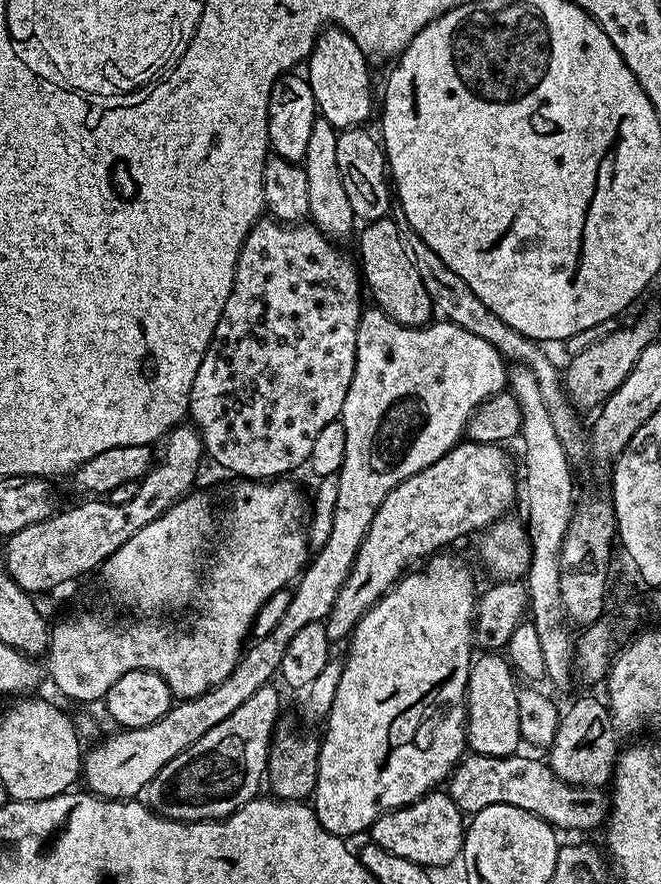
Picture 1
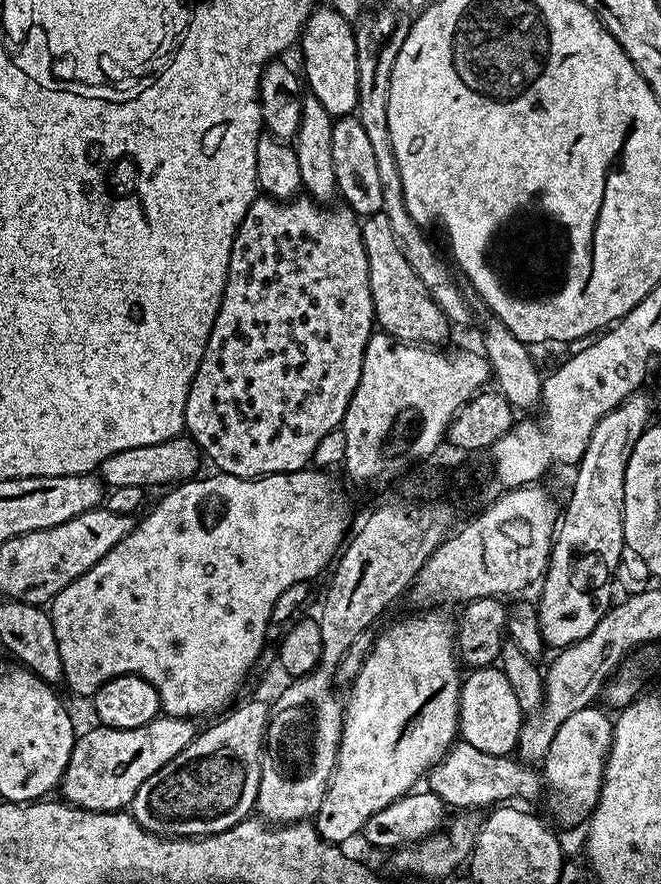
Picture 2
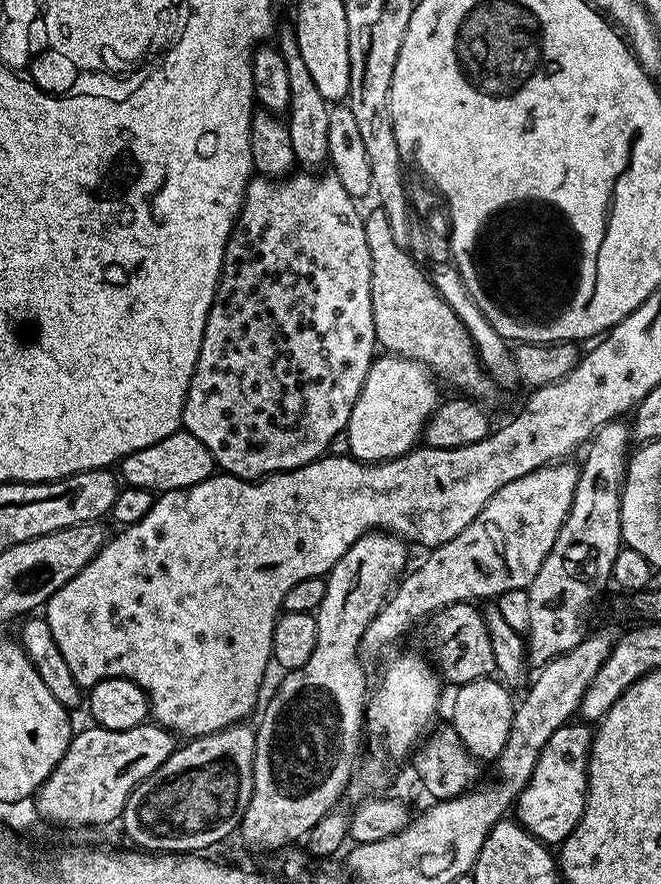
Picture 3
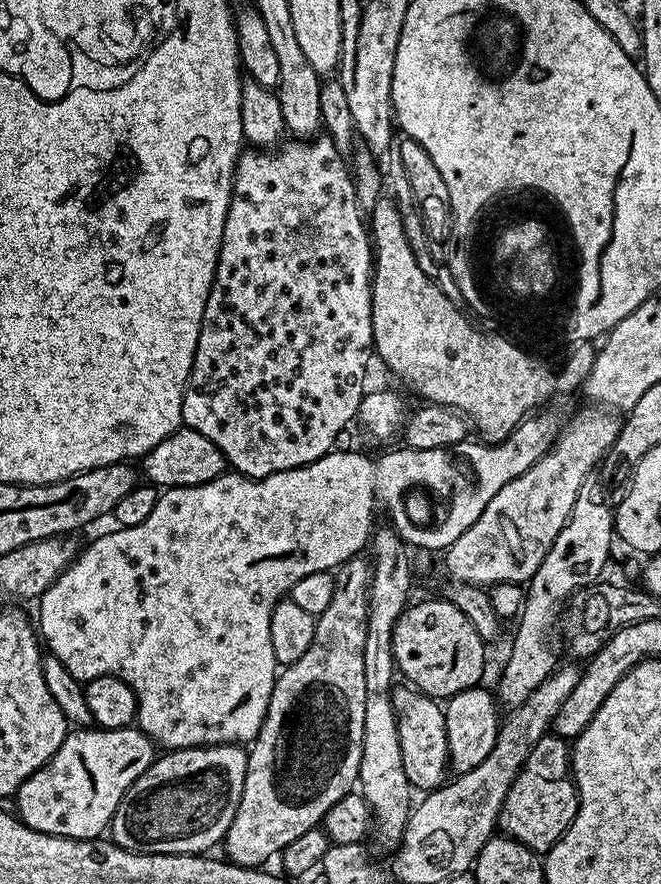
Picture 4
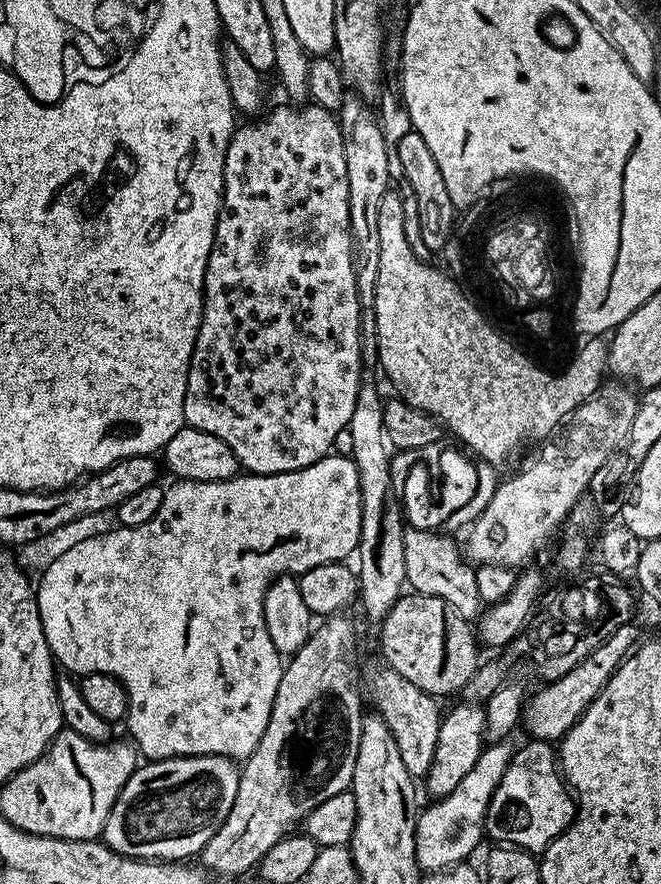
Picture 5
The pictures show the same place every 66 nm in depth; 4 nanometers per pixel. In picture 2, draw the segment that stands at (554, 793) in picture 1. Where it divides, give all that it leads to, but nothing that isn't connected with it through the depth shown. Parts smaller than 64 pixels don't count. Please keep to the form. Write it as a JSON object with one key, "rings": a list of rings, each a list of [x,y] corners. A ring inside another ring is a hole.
{"rings":[[[460,738],[453,743],[448,753],[426,773],[426,784],[430,791],[449,809],[460,808],[456,810],[468,810],[464,808],[484,808],[483,810],[488,810],[493,806],[503,805],[505,802],[532,800],[539,792],[541,795],[542,776],[537,769],[535,772],[532,768],[535,767],[531,763],[519,758],[513,758],[511,755],[486,754],[486,750],[477,750],[475,746],[470,746],[470,742]]]}

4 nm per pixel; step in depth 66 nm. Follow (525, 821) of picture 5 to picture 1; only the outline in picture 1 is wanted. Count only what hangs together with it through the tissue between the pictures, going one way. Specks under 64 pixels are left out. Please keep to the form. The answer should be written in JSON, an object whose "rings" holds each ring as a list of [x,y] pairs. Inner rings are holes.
{"rings":[[[584,696],[576,700],[568,709],[564,708],[553,744],[547,753],[547,763],[551,764],[554,774],[567,784],[577,784],[583,788],[604,788],[616,771],[616,736],[618,729],[603,699],[595,700]]]}

